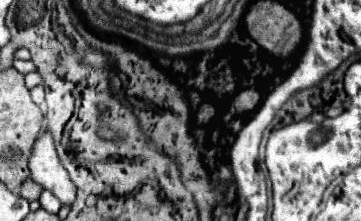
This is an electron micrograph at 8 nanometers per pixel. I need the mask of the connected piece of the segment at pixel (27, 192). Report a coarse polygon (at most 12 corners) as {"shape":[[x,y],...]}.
{"shape":[[32,178],[22,184],[20,196],[30,200],[38,200],[42,194]]}

